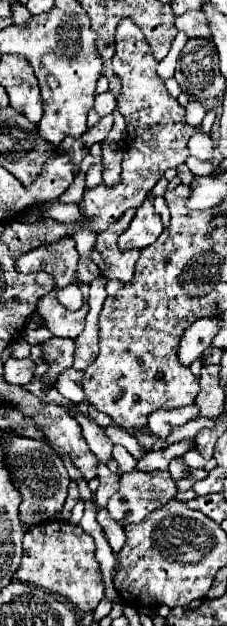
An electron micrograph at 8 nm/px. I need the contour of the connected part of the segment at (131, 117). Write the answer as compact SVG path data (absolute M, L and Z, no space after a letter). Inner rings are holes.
M122 19L116 29L116 55L112 65L114 73L122 81L118 111L126 121L126 157L122 161L122 177L118 183L112 187L100 183L84 193L84 217L88 217L88 225L92 225L94 233L108 229L108 225L118 221L128 209L140 207L164 171L176 169L188 159L188 139L200 131L200 127L190 127L184 121L184 107L168 95L164 81L156 73L158 63L152 57L150 45L130 19Z

